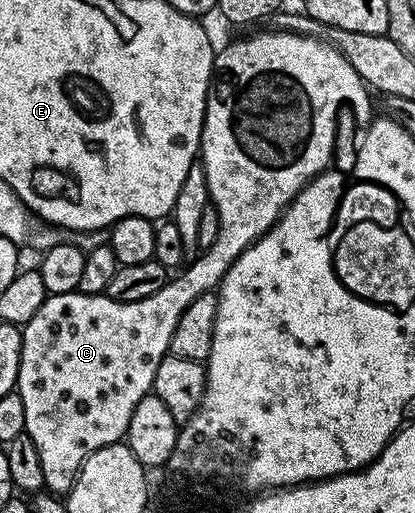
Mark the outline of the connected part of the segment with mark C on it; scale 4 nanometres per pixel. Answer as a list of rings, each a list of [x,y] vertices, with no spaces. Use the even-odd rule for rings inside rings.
[[[272,30],[273,32],[261,32],[258,36],[249,36],[246,40],[239,40],[235,44],[229,44],[225,49],[218,51],[213,58],[213,78],[209,85],[209,97],[205,103],[205,121],[201,131],[201,146],[199,149],[199,163],[205,170],[205,185],[209,191],[209,202],[213,204],[218,212],[218,234],[214,238],[213,244],[208,245],[205,253],[194,262],[190,263],[184,270],[178,271],[177,276],[164,284],[158,292],[151,294],[142,300],[127,302],[124,304],[121,300],[112,300],[108,294],[90,294],[80,290],[68,292],[67,294],[46,295],[43,306],[23,325],[21,334],[21,362],[19,364],[19,374],[17,375],[17,395],[23,398],[23,414],[25,415],[24,435],[35,442],[35,450],[39,450],[39,462],[43,466],[43,478],[45,479],[45,488],[53,494],[65,494],[73,486],[75,473],[80,469],[82,462],[97,452],[100,448],[105,448],[109,444],[118,443],[129,431],[129,419],[135,410],[135,406],[145,396],[150,395],[153,379],[157,373],[157,368],[169,352],[169,343],[173,337],[175,326],[179,318],[199,298],[204,292],[213,292],[220,285],[221,279],[231,270],[231,266],[255,243],[264,232],[276,224],[285,207],[296,198],[297,193],[319,173],[326,171],[330,167],[329,159],[333,156],[333,143],[337,140],[337,111],[341,104],[350,104],[353,107],[353,116],[361,123],[361,126],[368,125],[371,120],[369,116],[369,96],[370,89],[365,87],[364,82],[355,74],[355,66],[339,54],[337,48],[329,44],[324,44],[322,40],[316,40],[310,36],[299,36],[294,32],[283,32]]]

